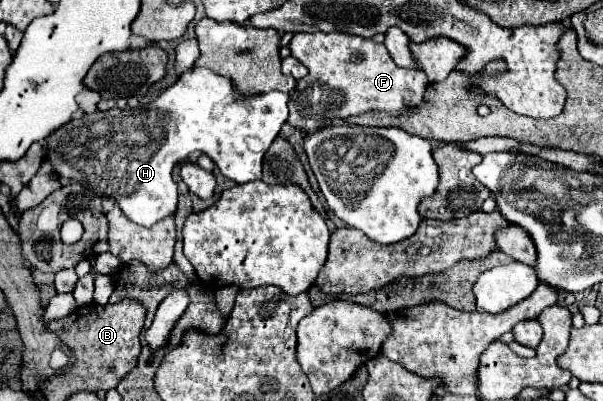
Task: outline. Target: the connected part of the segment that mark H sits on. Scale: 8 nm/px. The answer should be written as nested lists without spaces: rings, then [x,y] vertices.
[[[191,68],[171,88],[167,88],[163,94],[159,94],[145,106],[137,106],[133,110],[97,110],[93,114],[83,114],[79,120],[71,120],[61,128],[53,130],[47,136],[45,160],[53,166],[53,172],[57,176],[69,180],[73,178],[75,182],[85,184],[85,188],[97,192],[99,196],[117,200],[129,220],[141,226],[149,226],[175,212],[177,184],[173,184],[171,170],[179,160],[185,160],[191,154],[205,152],[217,164],[223,176],[239,184],[261,180],[263,154],[281,132],[281,126],[287,122],[287,100],[289,96],[279,90],[265,92],[259,96],[239,96],[235,92],[235,86],[229,80],[225,82],[225,76],[219,76],[209,68]]]

